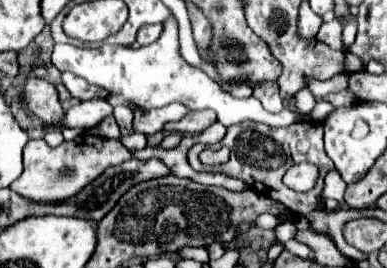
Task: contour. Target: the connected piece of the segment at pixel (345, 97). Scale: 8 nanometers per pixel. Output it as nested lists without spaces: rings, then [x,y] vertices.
[[[346,89],[345,91],[340,91],[337,93],[328,94],[326,96],[316,99],[316,102],[329,102],[334,107],[345,106],[346,104],[351,105],[356,101],[357,101],[357,98],[349,89]]]

